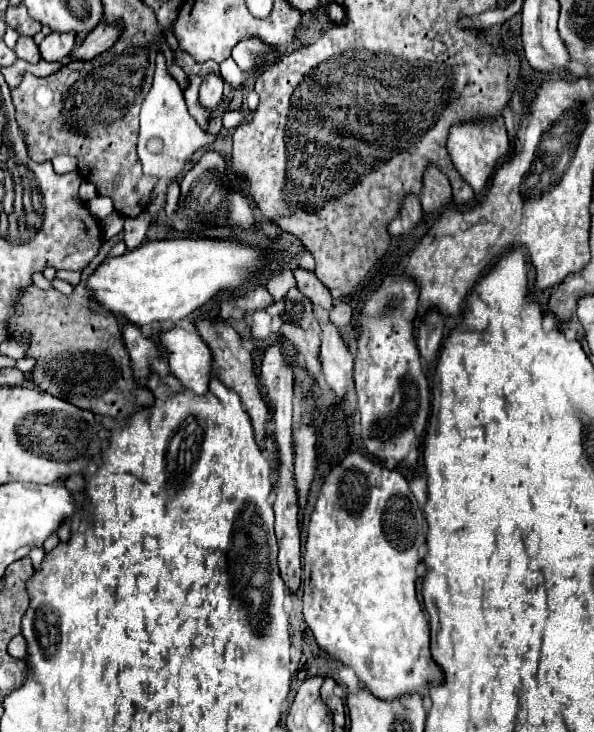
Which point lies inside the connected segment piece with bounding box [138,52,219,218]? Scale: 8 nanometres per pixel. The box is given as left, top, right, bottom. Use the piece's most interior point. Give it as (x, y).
(169, 137)

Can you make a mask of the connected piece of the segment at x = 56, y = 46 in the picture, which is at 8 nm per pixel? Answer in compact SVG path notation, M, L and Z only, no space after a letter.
M64 32L64 34L48 34L42 44L40 44L40 54L46 62L56 62L68 56L68 52L74 46L74 34L72 32Z

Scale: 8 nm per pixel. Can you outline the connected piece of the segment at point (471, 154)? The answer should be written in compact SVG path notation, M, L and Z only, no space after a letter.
M498 116L494 122L472 122L472 124L458 124L450 128L448 138L448 150L452 156L452 162L460 176L472 186L476 194L482 194L488 186L494 170L498 168L498 160L508 160L510 156L510 140L504 126L504 120Z

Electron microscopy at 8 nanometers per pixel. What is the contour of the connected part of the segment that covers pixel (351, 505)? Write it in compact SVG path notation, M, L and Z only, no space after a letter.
M354 452L348 454L338 466L334 466L330 470L330 474L326 476L326 482L320 490L320 496L316 500L314 512L310 516L310 526L308 526L308 538L304 544L304 556L302 556L302 584L304 584L304 618L310 626L310 630L314 632L314 638L318 642L318 646L330 654L334 660L342 662L344 666L350 666L360 682L376 696L382 700L396 700L396 698L408 698L412 694L418 694L422 688L430 688L430 686L438 686L444 684L444 672L442 668L434 662L432 654L430 654L430 624L428 618L420 606L420 600L416 596L416 580L418 580L418 566L422 562L422 556L418 550L426 548L426 534L428 534L428 524L424 518L422 508L418 506L408 480L398 472L398 470L388 470L384 466L380 466L378 462Z

